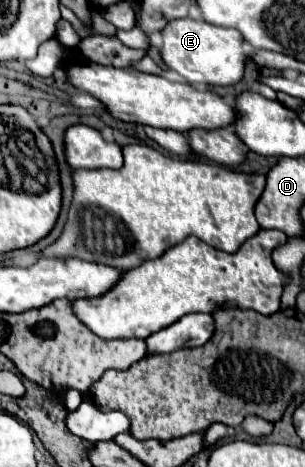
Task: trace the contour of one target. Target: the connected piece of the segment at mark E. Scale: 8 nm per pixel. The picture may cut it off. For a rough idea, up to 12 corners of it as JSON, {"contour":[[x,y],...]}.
{"contour":[[173,19],[161,57],[191,85],[235,85],[247,53],[235,29]]}

